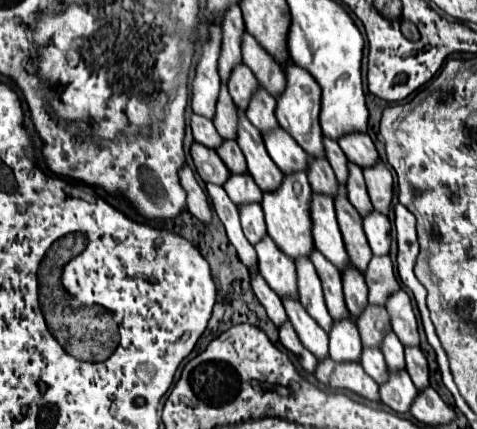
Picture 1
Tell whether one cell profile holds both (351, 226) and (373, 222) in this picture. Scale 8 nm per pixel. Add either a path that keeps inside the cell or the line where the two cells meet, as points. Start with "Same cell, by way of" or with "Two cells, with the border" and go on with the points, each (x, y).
Two cells, with the border (362, 217), (364, 233), (367, 237), (368, 245), (371, 247), (372, 253), (374, 255)

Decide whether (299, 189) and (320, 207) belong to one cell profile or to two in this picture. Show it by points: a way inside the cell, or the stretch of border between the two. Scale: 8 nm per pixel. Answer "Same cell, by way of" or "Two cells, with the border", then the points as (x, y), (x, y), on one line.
Two cells, with the border (312, 191), (309, 206), (310, 217), (312, 222), (311, 232), (314, 247)

